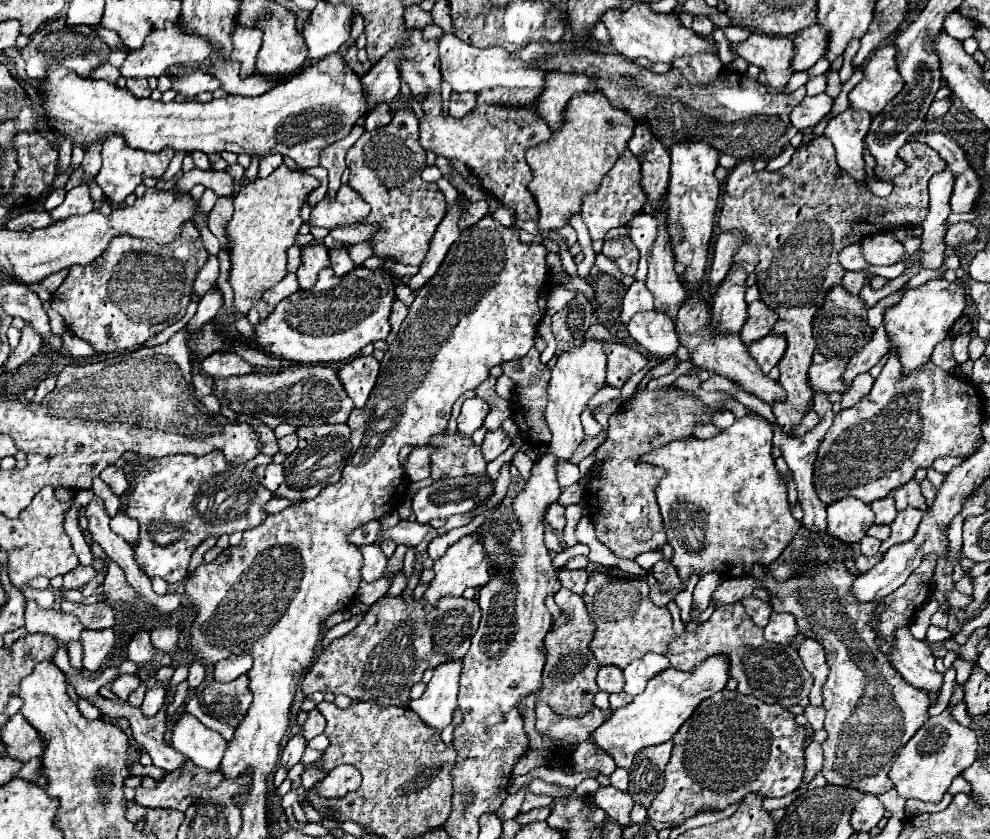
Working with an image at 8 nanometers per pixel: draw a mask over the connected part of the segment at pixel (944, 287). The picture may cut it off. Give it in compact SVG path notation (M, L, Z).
M936 278L936 280L928 280L926 284L922 284L918 288L906 290L902 300L886 312L886 316L884 316L886 330L892 340L892 350L898 350L904 372L912 372L912 370L920 368L922 364L926 364L930 360L934 346L938 342L942 342L948 336L948 332L952 336L972 332L974 326L970 322L970 316L966 316L966 314L960 316L966 306L966 296L968 294L966 294L966 286L962 280L948 282L944 278Z

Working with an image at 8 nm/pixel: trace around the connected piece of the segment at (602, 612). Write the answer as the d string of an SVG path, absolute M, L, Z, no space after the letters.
M592 572L582 598L588 606L590 618L598 626L590 650L600 666L614 664L618 668L626 668L626 664L642 658L646 652L666 652L666 644L670 642L670 636L674 636L672 616L668 608L652 604L646 580L620 580L604 572Z

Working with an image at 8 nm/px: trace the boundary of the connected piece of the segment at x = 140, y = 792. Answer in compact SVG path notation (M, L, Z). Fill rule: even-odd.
M186 762L186 772L170 772L154 790L136 788L134 802L146 808L170 808L186 812L186 808L198 798L202 788L214 788L224 776L218 772L206 772Z

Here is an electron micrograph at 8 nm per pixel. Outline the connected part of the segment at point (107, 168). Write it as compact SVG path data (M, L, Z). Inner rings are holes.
M110 136L102 144L102 168L96 176L96 184L102 188L104 196L110 198L114 204L122 204L126 196L134 192L138 184L142 184L144 178L162 178L170 160L174 158L174 148L164 148L162 152L144 152L144 150L132 150L126 148L126 142L120 136Z

